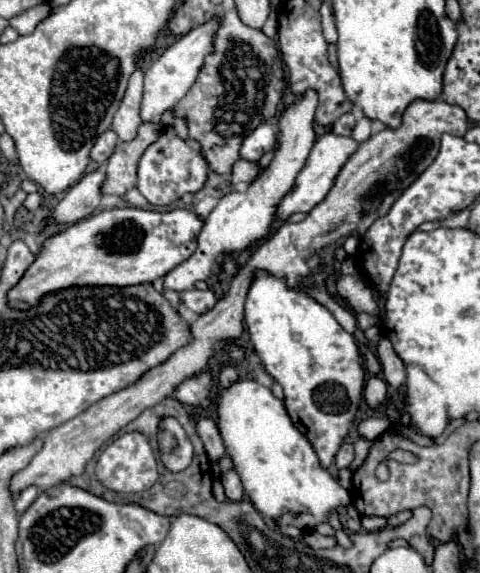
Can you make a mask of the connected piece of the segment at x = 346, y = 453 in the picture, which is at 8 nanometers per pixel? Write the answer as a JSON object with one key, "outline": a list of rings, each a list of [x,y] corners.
{"outline":[[[349,441],[343,443],[343,447],[341,447],[341,449],[337,451],[337,455],[335,455],[335,465],[337,465],[337,469],[349,469],[353,457],[355,457],[353,445],[351,445]]]}

